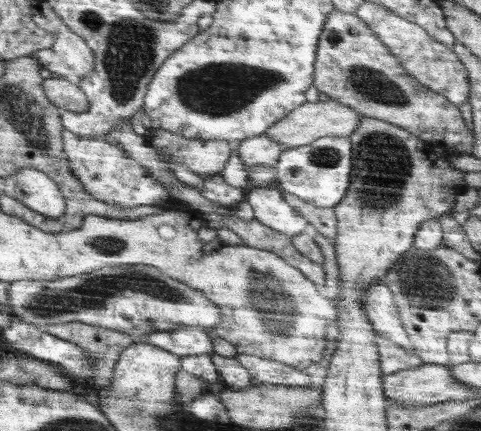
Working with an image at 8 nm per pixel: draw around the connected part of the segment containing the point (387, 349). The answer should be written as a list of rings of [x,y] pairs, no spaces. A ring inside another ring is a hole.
[[[378,334],[376,337],[379,349],[379,365],[381,365],[384,375],[402,372],[406,369],[418,368],[422,359],[415,353],[407,353],[387,337]]]

